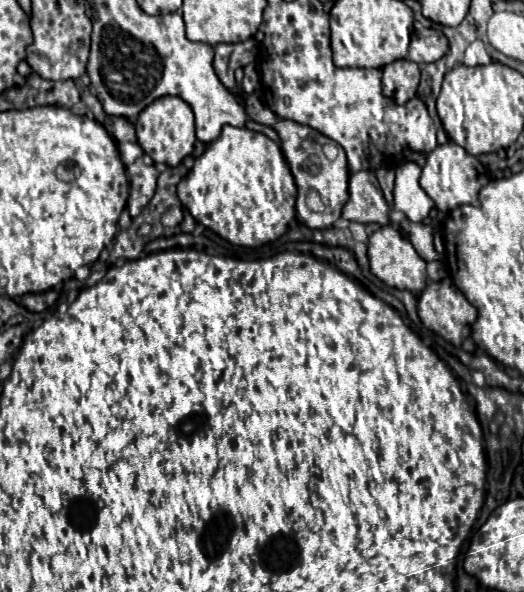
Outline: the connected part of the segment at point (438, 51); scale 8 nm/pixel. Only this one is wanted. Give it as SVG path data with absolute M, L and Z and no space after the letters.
M416 22L414 32L410 36L410 48L408 48L408 58L412 62L436 62L448 52L448 40L442 34L442 30L436 28L426 28Z

